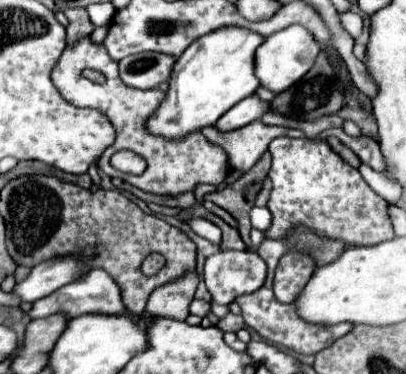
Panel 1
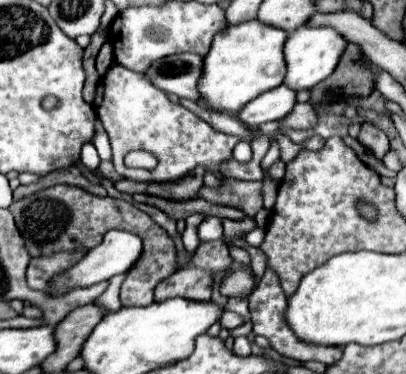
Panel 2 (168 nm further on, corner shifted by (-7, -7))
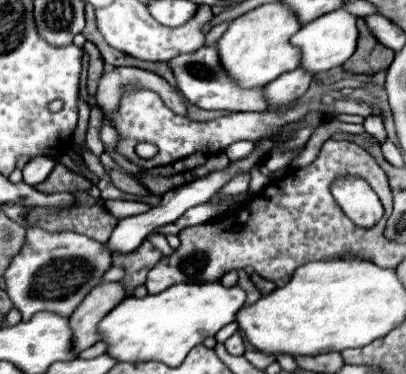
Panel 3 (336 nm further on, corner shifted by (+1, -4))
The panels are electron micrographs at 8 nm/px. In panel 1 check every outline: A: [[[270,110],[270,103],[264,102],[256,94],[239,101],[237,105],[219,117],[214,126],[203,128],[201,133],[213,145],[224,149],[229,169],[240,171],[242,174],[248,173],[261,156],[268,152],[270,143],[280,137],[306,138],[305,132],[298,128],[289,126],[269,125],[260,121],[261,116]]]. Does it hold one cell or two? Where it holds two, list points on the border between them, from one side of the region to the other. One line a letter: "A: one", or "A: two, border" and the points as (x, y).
A: two, border (259, 120), (257, 118), (247, 124), (227, 131), (218, 130), (213, 126)

